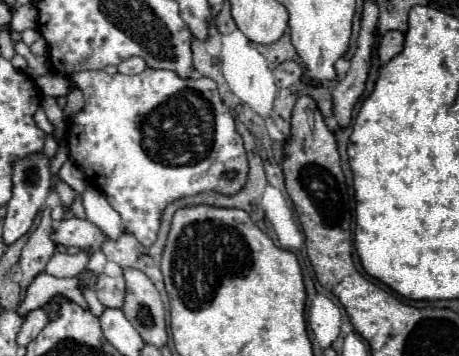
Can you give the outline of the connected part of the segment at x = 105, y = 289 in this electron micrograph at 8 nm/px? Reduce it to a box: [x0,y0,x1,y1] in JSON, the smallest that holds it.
[96,274,126,308]

